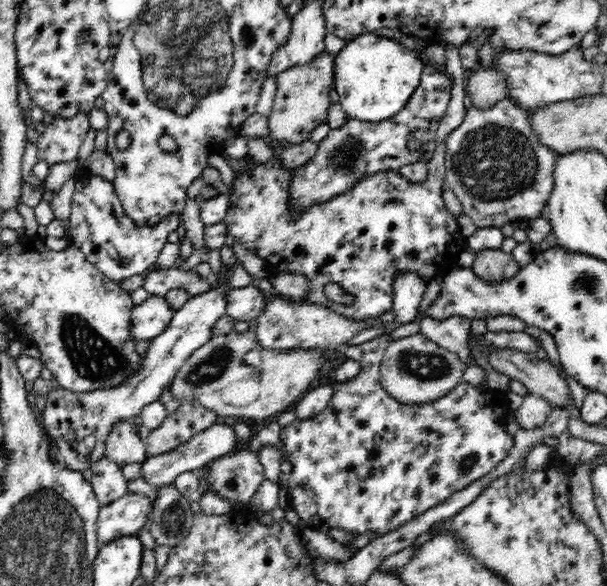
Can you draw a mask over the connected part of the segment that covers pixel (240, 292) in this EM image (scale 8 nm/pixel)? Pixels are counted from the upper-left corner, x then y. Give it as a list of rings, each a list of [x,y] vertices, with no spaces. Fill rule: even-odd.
[[[254,285],[228,289],[226,315],[238,321],[250,322],[262,314],[265,307],[265,296]]]

